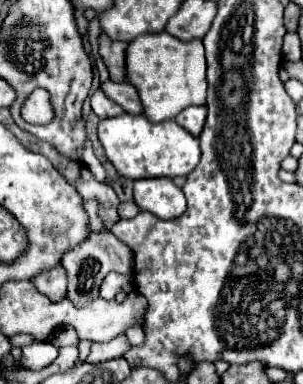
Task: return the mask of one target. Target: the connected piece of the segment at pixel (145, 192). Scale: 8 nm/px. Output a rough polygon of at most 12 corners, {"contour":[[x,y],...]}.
{"contour":[[171,178],[135,180],[133,200],[161,220],[185,212]]}

